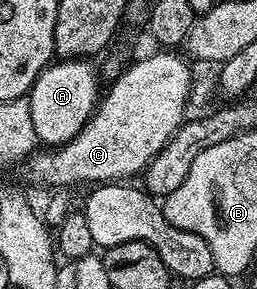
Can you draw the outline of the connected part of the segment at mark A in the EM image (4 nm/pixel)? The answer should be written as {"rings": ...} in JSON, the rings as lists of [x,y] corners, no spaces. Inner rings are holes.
{"rings":[[[63,59],[41,73],[27,94],[37,140],[47,147],[66,145],[89,121],[99,100],[99,79],[90,60]]]}

